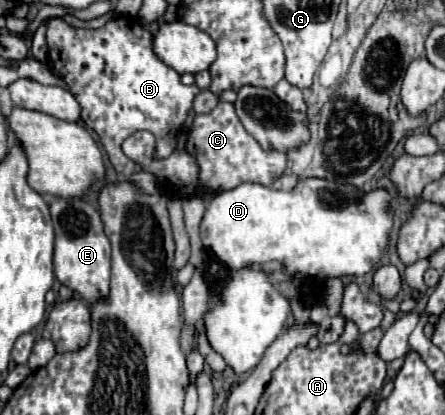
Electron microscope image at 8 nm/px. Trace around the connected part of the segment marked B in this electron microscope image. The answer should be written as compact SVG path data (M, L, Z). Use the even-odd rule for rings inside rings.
M55 16L55 18L49 18L49 24L47 24L47 46L49 46L49 62L55 70L55 74L69 86L71 94L77 98L77 102L85 110L85 124L99 134L99 140L101 140L103 148L107 150L113 168L119 174L129 178L131 174L141 170L121 150L123 140L127 136L131 136L133 132L149 130L151 134L155 134L157 158L167 158L175 150L177 136L191 110L193 98L201 90L195 84L183 86L181 76L157 58L157 54L153 52L153 34L147 32L135 18L115 16L105 26L97 28L97 30L89 30L89 28L73 28L63 18Z

